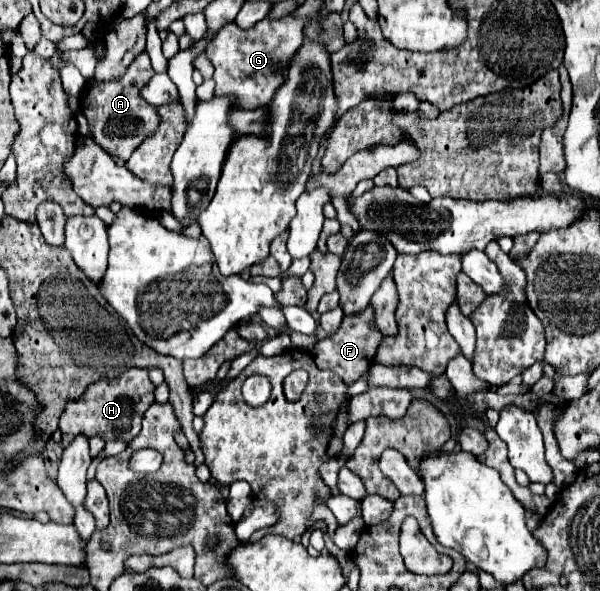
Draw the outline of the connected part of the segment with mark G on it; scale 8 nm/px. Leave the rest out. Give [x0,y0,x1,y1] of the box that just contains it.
[206,16,306,110]

